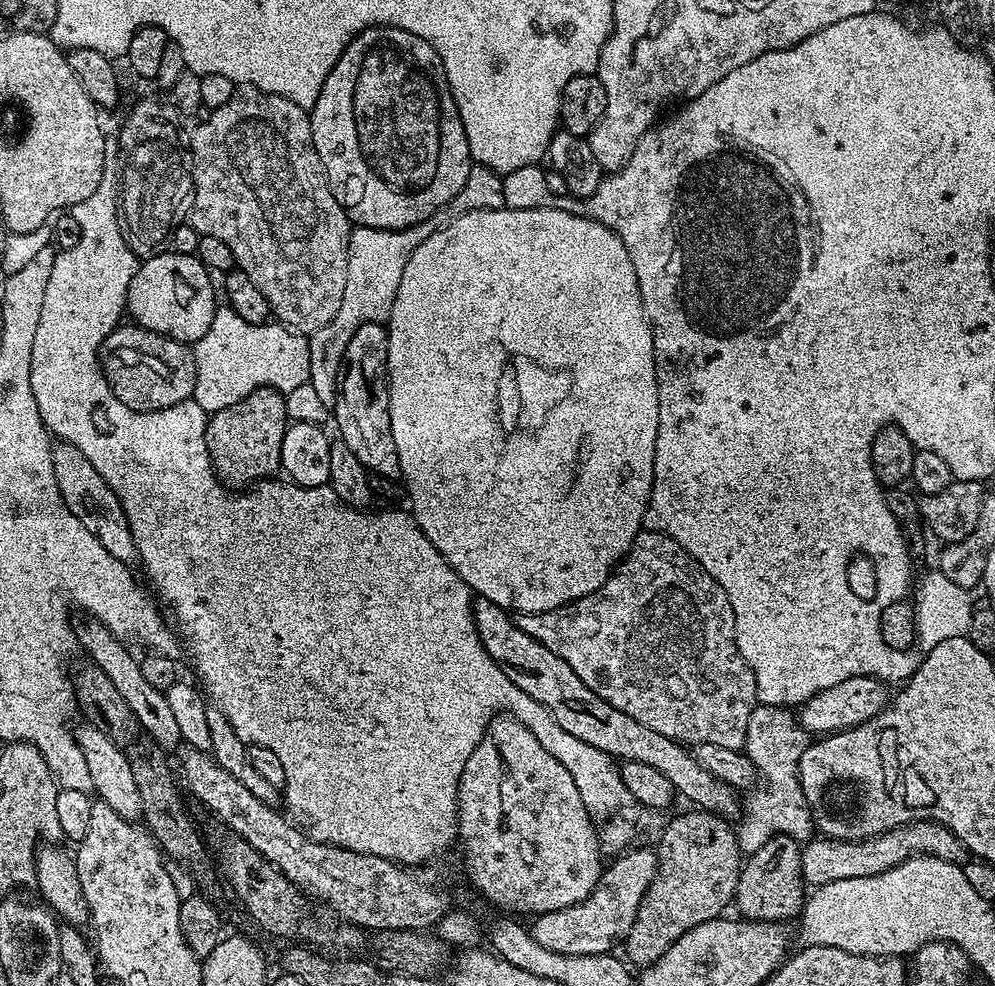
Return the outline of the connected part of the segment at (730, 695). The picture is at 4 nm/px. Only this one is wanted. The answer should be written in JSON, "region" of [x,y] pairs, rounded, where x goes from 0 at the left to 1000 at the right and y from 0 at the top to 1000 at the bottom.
{"region":[[[644,538],[637,546],[635,555],[632,556],[627,567],[616,575],[609,590],[605,590],[605,594],[601,594],[601,598],[580,609],[575,609],[571,613],[561,615],[557,619],[524,621],[518,626],[518,630],[526,641],[533,643],[533,647],[545,651],[545,655],[549,655],[549,659],[557,659],[557,663],[561,663],[561,667],[565,667],[565,671],[569,671],[569,675],[573,675],[573,680],[577,680],[577,684],[581,684],[581,688],[585,688],[585,692],[589,692],[589,696],[593,696],[593,700],[597,700],[597,704],[601,704],[601,708],[613,712],[613,716],[617,716],[617,720],[625,720],[625,724],[633,724],[633,728],[645,732],[645,736],[653,736],[653,740],[661,740],[661,744],[669,744],[669,748],[681,751],[688,757],[714,753],[718,757],[747,760],[750,753],[751,732],[762,711],[758,684],[740,654],[738,619],[734,615],[734,606],[726,598],[726,594],[722,594],[722,590],[718,590],[718,586],[714,582],[710,582],[710,578],[705,572],[675,544],[658,538]]]}

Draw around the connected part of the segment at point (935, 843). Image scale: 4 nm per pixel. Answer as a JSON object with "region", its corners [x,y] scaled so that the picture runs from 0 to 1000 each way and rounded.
{"region":[[[918,832],[916,836],[908,836],[906,840],[899,840],[893,844],[888,844],[885,848],[875,848],[872,852],[833,852],[831,850],[817,850],[812,855],[809,855],[804,862],[804,881],[808,887],[809,898],[823,899],[826,897],[833,897],[834,895],[842,895],[846,890],[870,890],[871,888],[877,888],[878,886],[884,886],[890,882],[894,882],[899,876],[906,876],[908,872],[912,872],[915,868],[942,868],[948,872],[956,872],[958,874],[964,873],[967,865],[967,857],[965,851],[958,846],[951,838],[942,836],[940,832]]]}

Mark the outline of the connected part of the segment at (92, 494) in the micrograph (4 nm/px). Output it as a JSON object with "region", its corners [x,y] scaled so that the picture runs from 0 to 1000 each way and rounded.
{"region":[[[63,448],[53,451],[51,473],[55,488],[58,489],[59,500],[62,501],[63,508],[66,509],[67,516],[74,521],[74,525],[78,525],[78,529],[82,529],[82,533],[86,533],[86,538],[94,542],[94,546],[98,546],[99,555],[107,558],[107,562],[132,573],[139,564],[137,551],[129,537],[129,526],[123,517],[123,509],[109,492],[107,485],[98,481],[98,477],[86,467],[78,454]]]}

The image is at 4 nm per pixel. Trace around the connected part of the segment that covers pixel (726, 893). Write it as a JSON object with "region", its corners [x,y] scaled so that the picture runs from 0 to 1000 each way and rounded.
{"region":[[[695,819],[677,829],[667,840],[661,858],[659,857],[659,884],[645,915],[637,938],[628,949],[625,961],[628,973],[640,982],[655,979],[677,955],[706,935],[719,933],[731,918],[735,918],[741,901],[741,891],[746,879],[746,865],[742,859],[739,841],[731,831],[708,820]]]}

